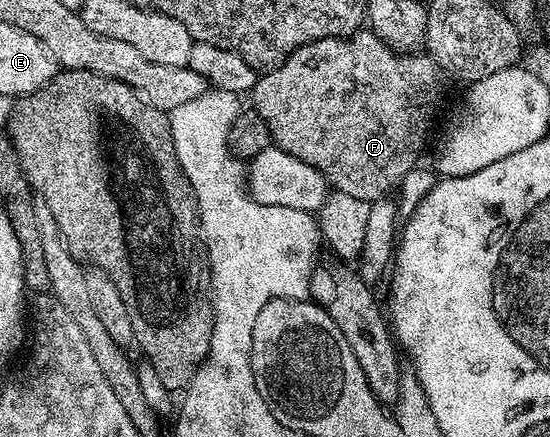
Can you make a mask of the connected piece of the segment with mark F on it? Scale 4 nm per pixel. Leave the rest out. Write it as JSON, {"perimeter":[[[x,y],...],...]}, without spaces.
{"perimeter":[[[369,29],[358,30],[354,35],[357,35],[354,39],[332,39],[332,37],[313,39],[299,49],[292,51],[283,61],[283,65],[279,65],[273,71],[264,72],[258,78],[257,84],[253,86],[251,92],[251,98],[253,98],[251,107],[252,110],[259,113],[259,117],[263,117],[263,121],[267,121],[269,138],[275,146],[291,153],[291,157],[299,157],[299,161],[319,169],[319,173],[325,175],[325,181],[332,190],[351,193],[351,197],[359,197],[372,204],[388,196],[392,192],[392,187],[394,190],[400,184],[404,175],[411,168],[418,166],[420,159],[417,158],[420,157],[421,150],[425,147],[425,138],[428,137],[429,130],[433,127],[433,118],[436,117],[437,110],[441,107],[441,98],[445,95],[445,83],[441,80],[443,78],[442,69],[432,55],[428,53],[395,52]]]}

